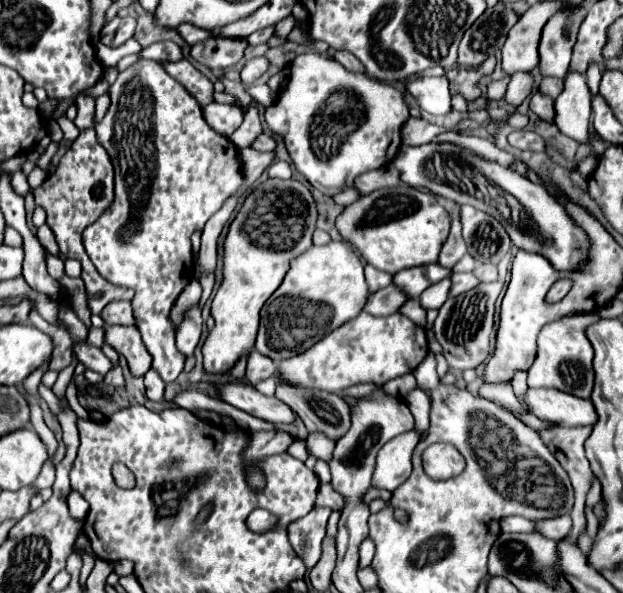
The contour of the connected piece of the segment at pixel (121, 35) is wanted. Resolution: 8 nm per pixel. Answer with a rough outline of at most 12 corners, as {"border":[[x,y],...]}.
{"border":[[114,18],[102,30],[100,42],[122,46],[134,36],[134,18]]}

